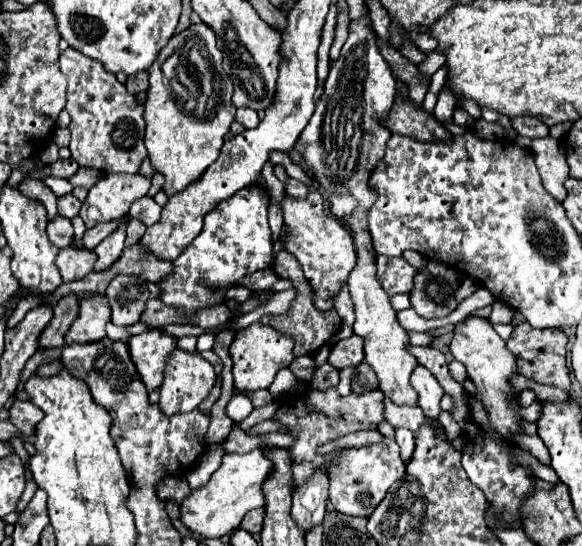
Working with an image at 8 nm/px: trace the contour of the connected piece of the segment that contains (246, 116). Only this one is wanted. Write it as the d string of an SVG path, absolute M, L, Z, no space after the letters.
M239 108L237 114L235 114L235 120L239 124L243 124L245 128L257 128L257 124L259 124L259 116L251 108Z

